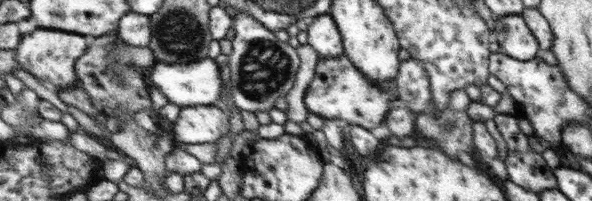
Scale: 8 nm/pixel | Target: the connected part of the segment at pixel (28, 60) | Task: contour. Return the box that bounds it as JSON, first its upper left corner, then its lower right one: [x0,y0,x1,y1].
[16,27,89,91]

